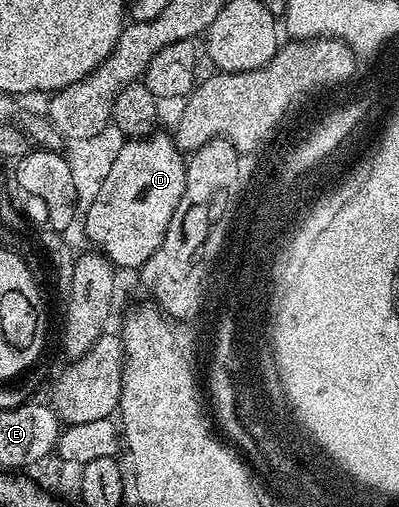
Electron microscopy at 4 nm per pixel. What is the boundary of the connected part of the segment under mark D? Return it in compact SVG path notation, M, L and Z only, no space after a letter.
M154 131L149 136L135 137L127 140L125 145L120 147L120 153L116 155L115 162L108 170L108 175L105 176L104 183L101 184L100 193L96 196L96 201L89 208L86 215L86 239L87 242L97 252L103 253L106 258L113 263L119 270L134 269L137 270L149 257L154 254L156 247L160 247L160 243L164 239L164 231L168 231L168 223L172 223L172 211L176 211L176 203L180 203L180 195L184 195L184 183L186 182L186 163L187 158L184 156L183 150L179 149L178 142L169 132L160 133Z

